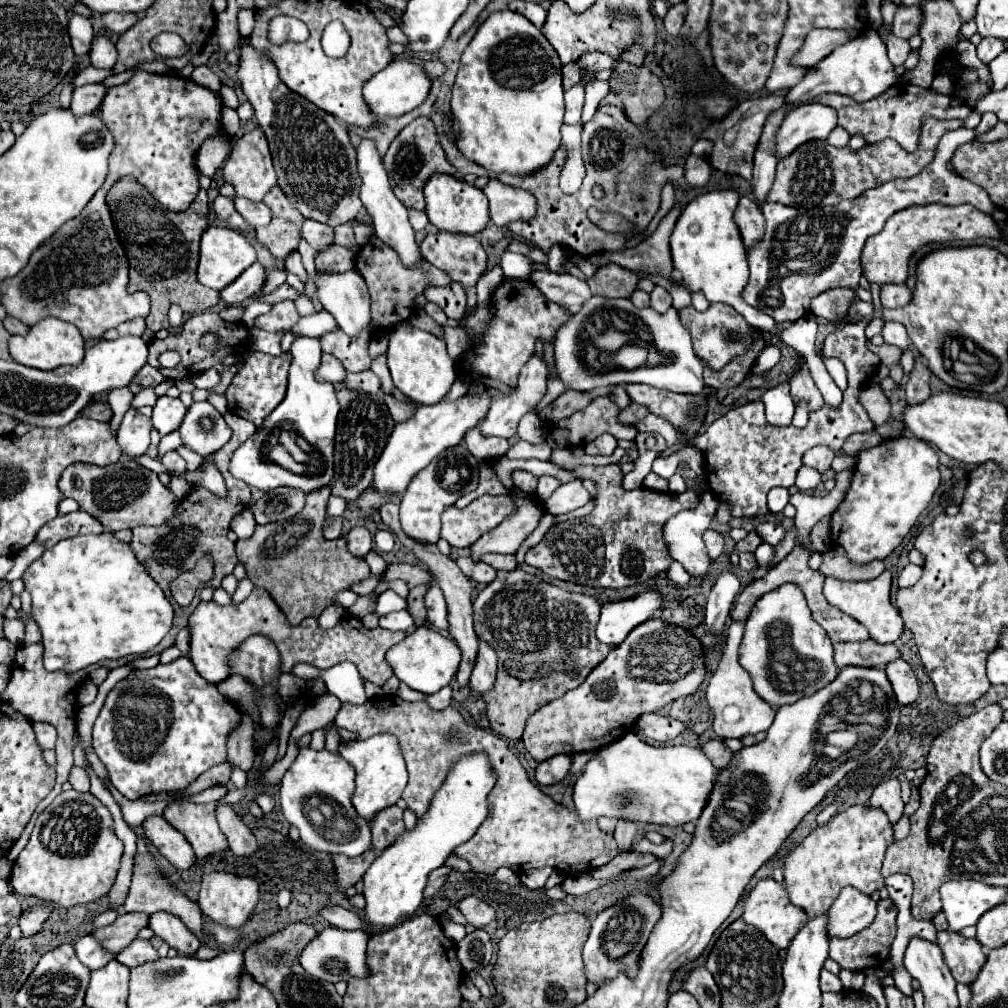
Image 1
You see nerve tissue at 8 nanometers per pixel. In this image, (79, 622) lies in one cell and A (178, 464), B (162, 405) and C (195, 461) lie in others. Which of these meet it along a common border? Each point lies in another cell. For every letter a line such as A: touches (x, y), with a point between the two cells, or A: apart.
A: apart
B: apart
C: apart

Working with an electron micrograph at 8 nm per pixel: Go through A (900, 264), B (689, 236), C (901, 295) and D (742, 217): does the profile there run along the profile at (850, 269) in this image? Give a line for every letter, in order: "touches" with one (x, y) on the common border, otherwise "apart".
A: touches (911, 207)
B: touches (745, 287)
C: apart
D: touches (764, 228)

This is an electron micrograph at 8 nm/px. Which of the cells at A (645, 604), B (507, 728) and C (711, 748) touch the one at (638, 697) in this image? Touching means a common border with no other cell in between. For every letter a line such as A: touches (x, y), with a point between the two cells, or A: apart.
A: touches (635, 627)
B: touches (562, 695)
C: apart

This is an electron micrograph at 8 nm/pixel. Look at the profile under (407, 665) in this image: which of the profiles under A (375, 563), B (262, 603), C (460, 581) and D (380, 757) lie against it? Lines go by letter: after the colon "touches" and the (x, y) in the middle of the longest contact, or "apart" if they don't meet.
A: apart
B: touches (389, 649)
C: touches (460, 651)
D: apart

